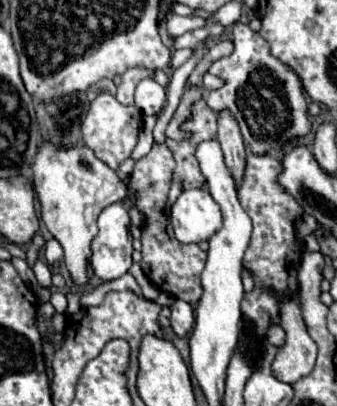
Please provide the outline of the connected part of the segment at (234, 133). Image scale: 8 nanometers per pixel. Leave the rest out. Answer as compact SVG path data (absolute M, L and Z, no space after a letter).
M228 110L220 112L218 118L218 142L224 152L224 162L236 182L236 188L240 186L244 178L244 166L246 166L246 148L240 136L240 128L236 126L236 120Z

